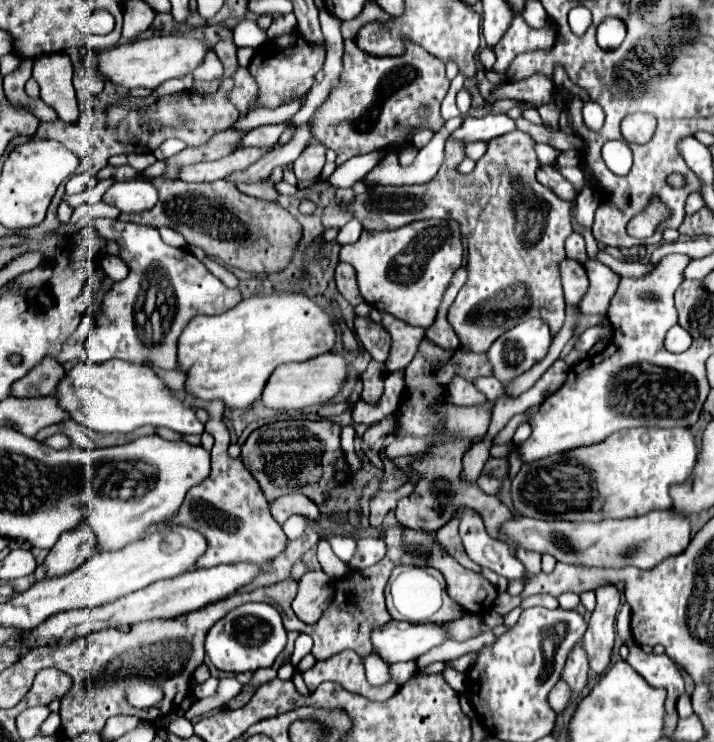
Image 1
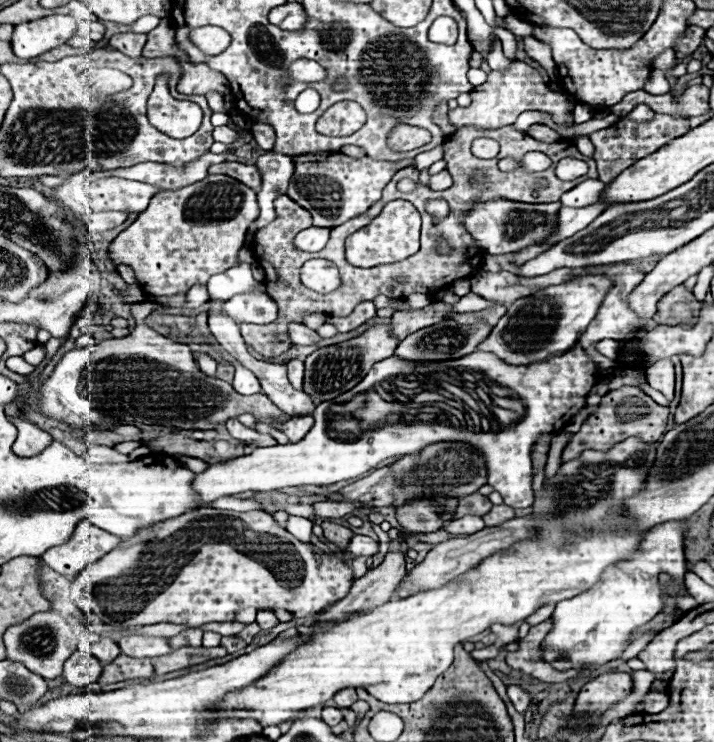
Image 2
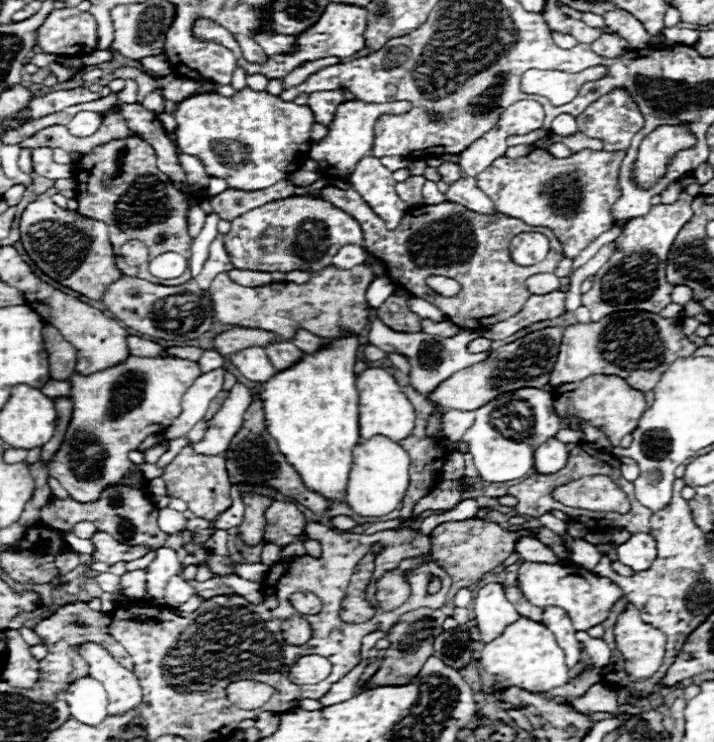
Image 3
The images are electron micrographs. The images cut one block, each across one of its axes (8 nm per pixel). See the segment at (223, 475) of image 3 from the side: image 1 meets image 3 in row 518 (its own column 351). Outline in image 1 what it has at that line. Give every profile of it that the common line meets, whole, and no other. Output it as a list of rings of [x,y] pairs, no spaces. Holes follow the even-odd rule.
[[[508,132],[504,136],[498,136],[494,140],[488,142],[488,150],[486,154],[476,162],[476,168],[462,176],[462,174],[446,174],[446,166],[438,172],[438,176],[422,186],[378,186],[376,190],[370,190],[370,192],[364,192],[360,196],[356,196],[354,204],[348,206],[346,210],[356,216],[362,226],[366,230],[394,230],[394,228],[400,228],[408,222],[416,222],[416,220],[428,220],[428,218],[438,218],[438,220],[454,220],[460,224],[460,232],[468,244],[468,262],[466,262],[466,270],[468,270],[468,278],[466,278],[466,284],[462,286],[462,290],[458,292],[454,304],[450,306],[448,310],[448,322],[450,326],[454,328],[454,332],[458,334],[460,338],[460,350],[466,350],[466,352],[486,352],[490,348],[490,344],[506,330],[510,330],[512,326],[516,326],[516,322],[520,322],[522,318],[526,316],[536,316],[540,320],[544,320],[552,334],[556,334],[562,324],[564,324],[564,312],[566,312],[566,306],[564,306],[564,294],[562,294],[562,284],[560,284],[560,276],[558,276],[558,260],[564,260],[564,240],[572,234],[572,224],[570,224],[570,202],[558,198],[550,188],[542,186],[540,182],[534,180],[534,172],[538,168],[538,158],[536,158],[536,152],[534,152],[534,140],[524,134],[524,132]]]

